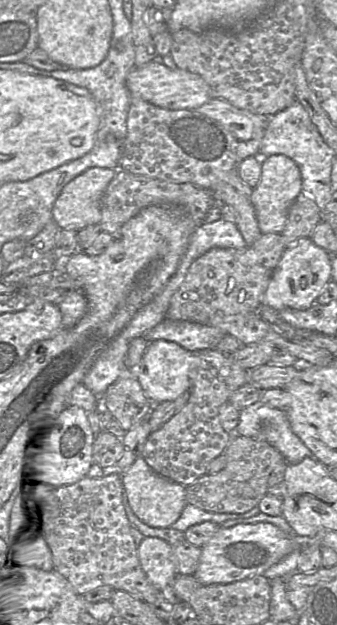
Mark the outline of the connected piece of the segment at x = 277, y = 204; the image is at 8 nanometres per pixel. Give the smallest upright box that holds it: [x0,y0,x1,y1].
[251,154,301,234]

